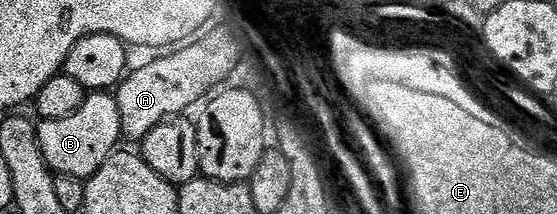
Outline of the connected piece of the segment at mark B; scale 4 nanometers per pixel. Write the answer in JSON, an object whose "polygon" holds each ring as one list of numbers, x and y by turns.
{"polygon":[[108,91,89,92,82,107,78,107,70,119,40,121,38,136,44,161,53,174,81,179,93,177,102,166,109,164,111,157,108,156,122,141,120,112,115,96]]}

